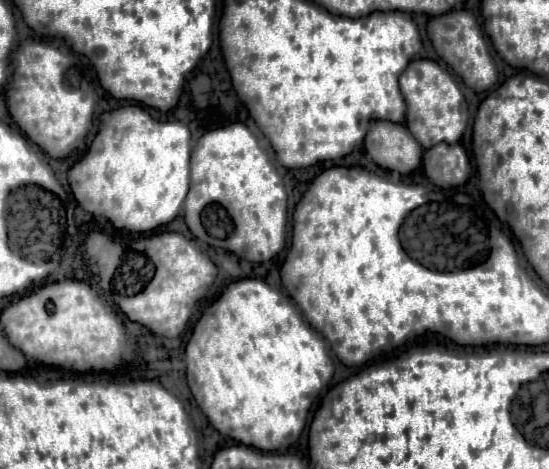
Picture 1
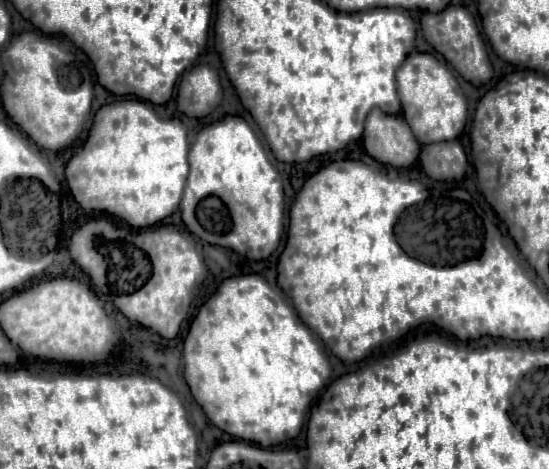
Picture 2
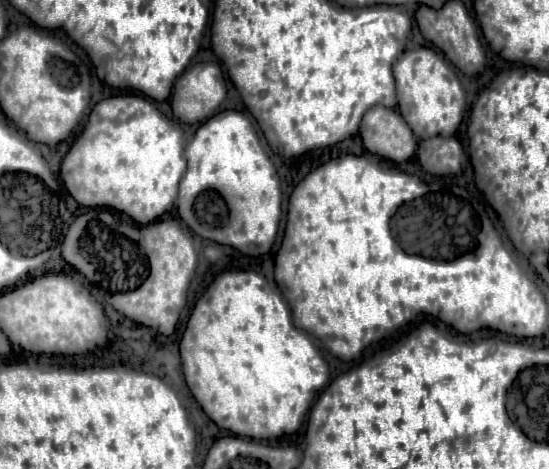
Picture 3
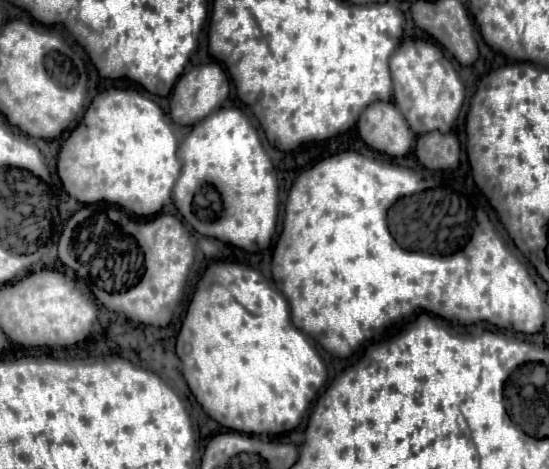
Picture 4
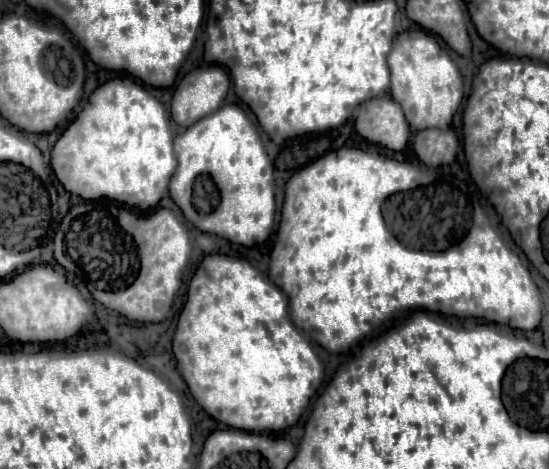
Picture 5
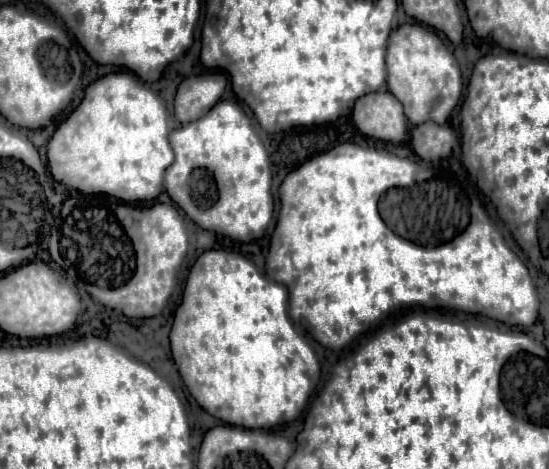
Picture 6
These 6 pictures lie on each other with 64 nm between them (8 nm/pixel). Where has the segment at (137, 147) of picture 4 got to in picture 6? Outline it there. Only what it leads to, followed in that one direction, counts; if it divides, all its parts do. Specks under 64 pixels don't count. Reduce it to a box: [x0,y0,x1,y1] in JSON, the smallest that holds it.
[46,72,172,202]

